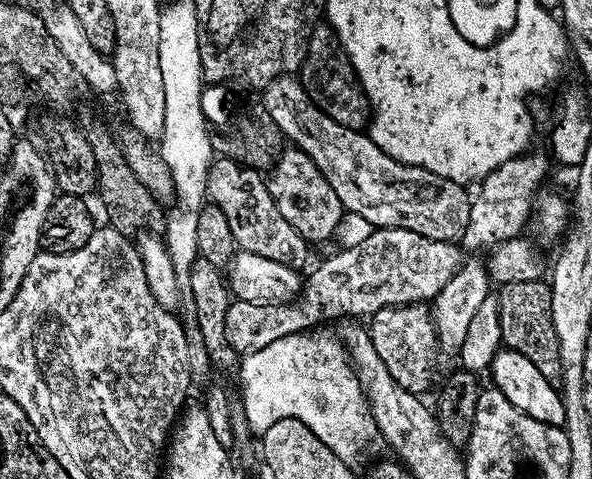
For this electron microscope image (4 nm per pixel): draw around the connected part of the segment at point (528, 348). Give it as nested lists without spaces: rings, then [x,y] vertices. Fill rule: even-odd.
[[[514,281],[505,283],[499,288],[500,325],[502,327],[501,344],[509,351],[517,351],[530,361],[546,381],[559,384],[562,365],[558,353],[558,337],[552,324],[552,289],[547,282]]]

